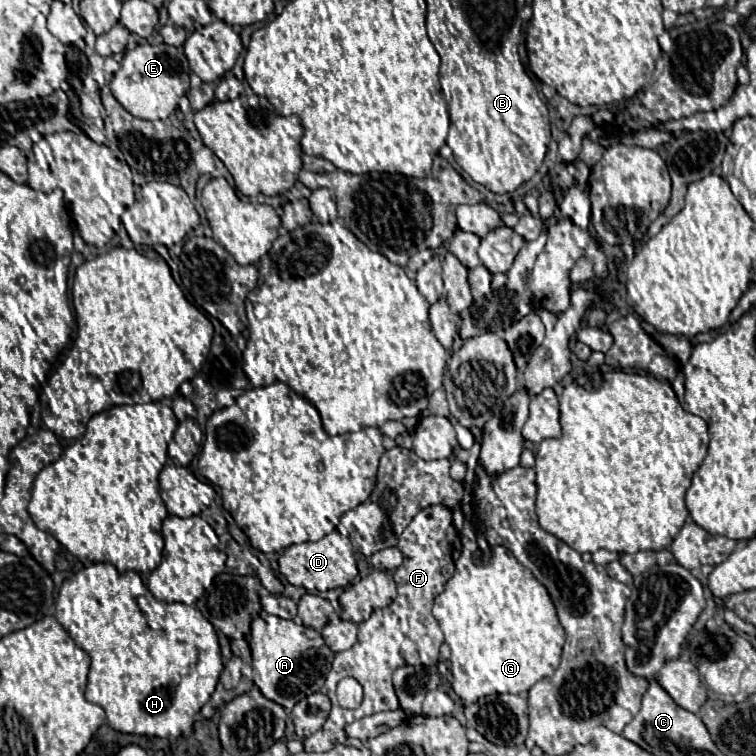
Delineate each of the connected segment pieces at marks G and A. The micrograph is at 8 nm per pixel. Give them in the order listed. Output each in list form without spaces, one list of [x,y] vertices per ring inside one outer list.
[[[461,532],[463,552],[455,564],[455,574],[447,582],[445,592],[435,598],[433,616],[443,630],[444,639],[451,648],[451,674],[453,690],[465,702],[477,702],[489,694],[525,694],[535,682],[553,676],[559,666],[565,630],[557,618],[555,606],[547,588],[521,566],[517,558],[503,546],[481,548],[475,534]]]
[[[261,612],[251,622],[249,646],[255,686],[265,698],[283,706],[287,712],[291,712],[293,706],[305,696],[321,690],[335,656],[335,652],[331,652],[331,648],[313,628],[299,626],[293,620],[283,620],[267,612]]]

